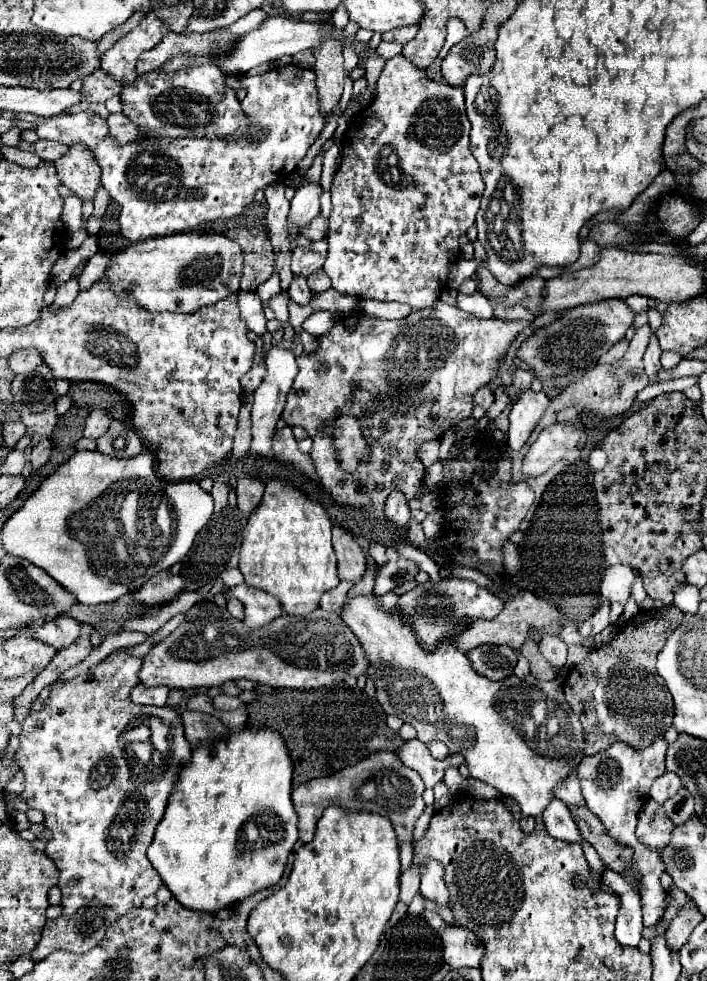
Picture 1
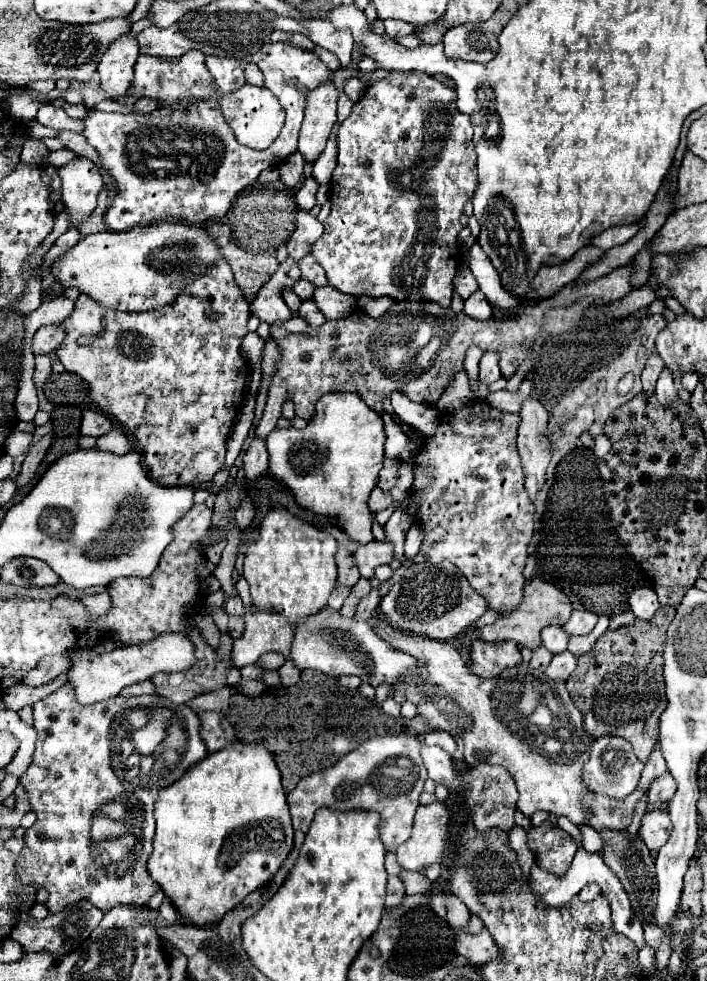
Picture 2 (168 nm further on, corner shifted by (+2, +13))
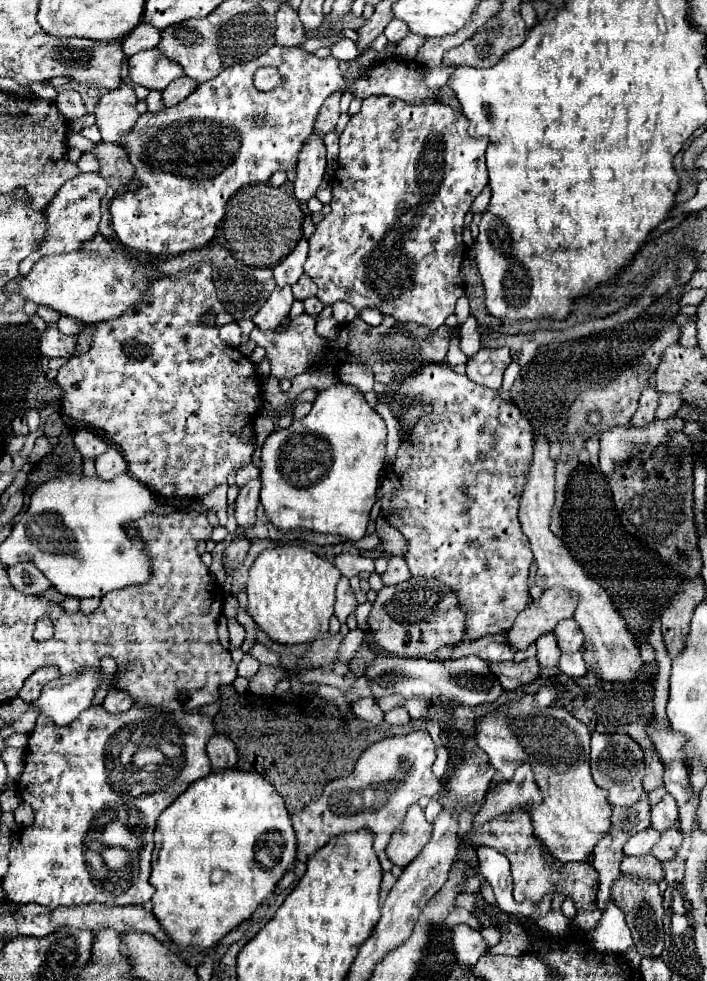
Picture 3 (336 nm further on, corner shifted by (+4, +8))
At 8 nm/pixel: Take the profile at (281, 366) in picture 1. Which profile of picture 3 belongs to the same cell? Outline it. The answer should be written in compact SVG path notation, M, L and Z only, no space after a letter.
M256 478L244 484L236 498L236 522L242 530L254 526L258 502L260 502L260 480Z

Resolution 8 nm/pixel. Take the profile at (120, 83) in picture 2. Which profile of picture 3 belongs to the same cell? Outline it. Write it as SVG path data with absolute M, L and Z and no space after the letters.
M120 80L120 88L108 90L100 96L94 114L104 142L120 142L122 136L134 126L140 116L136 110L136 102L138 98L134 92L134 84L126 80Z

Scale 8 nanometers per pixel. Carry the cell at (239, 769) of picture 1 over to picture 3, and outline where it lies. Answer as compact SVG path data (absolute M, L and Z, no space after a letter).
M226 768L220 772L210 772L208 776L192 782L186 792L182 792L160 816L158 816L158 824L154 830L154 854L152 854L152 874L150 874L150 884L154 886L156 894L152 896L152 904L154 904L154 916L158 918L158 922L162 924L162 928L168 932L168 936L180 946L180 948L200 948L200 950L210 950L220 938L224 938L234 926L238 926L240 922L248 920L256 906L274 890L276 882L284 876L284 872L288 870L288 866L296 860L296 836L292 830L292 822L290 822L290 814L284 806L282 796L272 788L272 784L268 784L268 780L264 780L264 776L256 774L256 772L244 772L244 770L236 770L236 768Z

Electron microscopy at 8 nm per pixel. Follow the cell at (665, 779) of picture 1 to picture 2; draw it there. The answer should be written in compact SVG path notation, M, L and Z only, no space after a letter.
M666 771L660 779L654 781L654 787L650 787L648 801L650 803L670 803L676 793L676 781L674 777Z

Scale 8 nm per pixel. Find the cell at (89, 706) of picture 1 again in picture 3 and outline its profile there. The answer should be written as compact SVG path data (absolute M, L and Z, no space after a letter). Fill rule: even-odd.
M90 706L68 726L56 728L48 716L38 716L30 742L26 748L26 768L18 780L18 794L34 810L34 822L28 828L18 830L12 836L12 848L8 852L10 868L2 878L6 898L16 904L44 904L48 908L80 906L90 902L102 902L106 906L144 904L154 896L154 888L148 882L150 856L154 850L152 832L158 814L168 808L194 780L210 774L210 760L206 756L206 742L214 734L212 718L196 712L172 712L154 706L132 706L128 712L112 714L102 706ZM138 746L158 746L166 760L152 772L132 768L132 756ZM110 816L124 826L132 824L132 834L138 838L138 850L128 856L126 866L108 866L104 856L110 852L100 842L102 830L110 824Z

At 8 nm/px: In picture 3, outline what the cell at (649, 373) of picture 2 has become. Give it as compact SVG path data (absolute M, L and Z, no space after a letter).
M648 382L642 390L642 396L640 396L640 402L638 402L638 410L632 418L632 426L648 426L652 420L654 420L654 414L656 414L656 408L658 408L658 400L660 400L660 394L656 394L656 388Z

